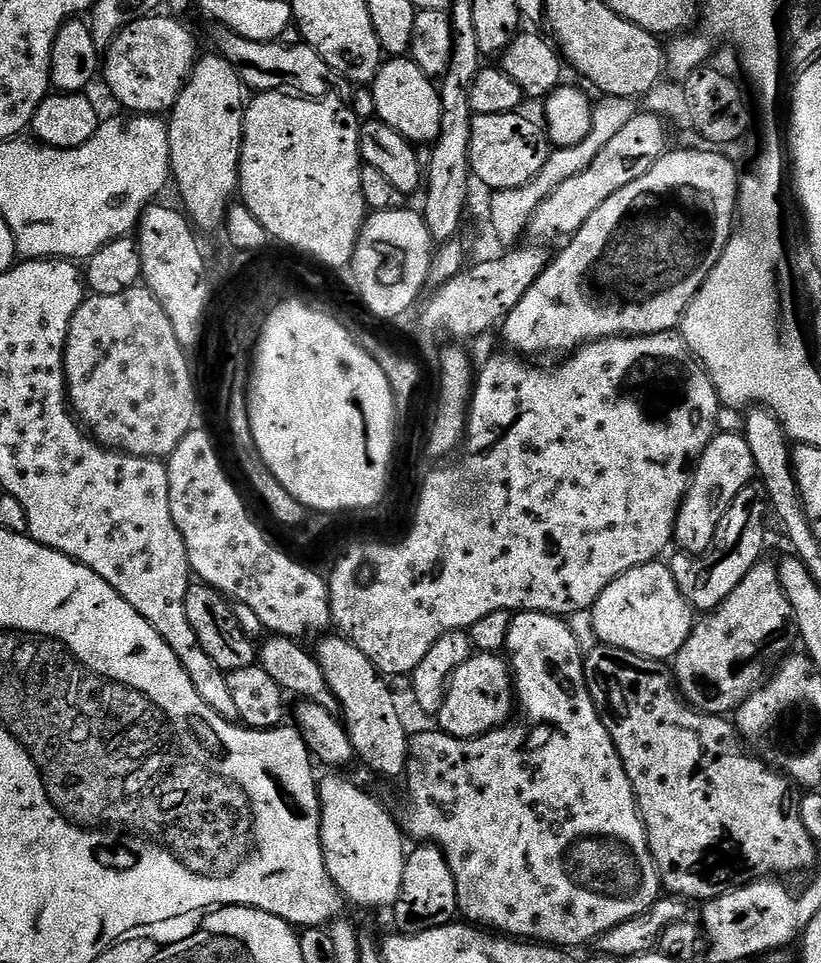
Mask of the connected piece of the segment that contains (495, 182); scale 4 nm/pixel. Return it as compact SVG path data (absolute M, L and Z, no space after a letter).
M519 111L506 114L473 115L470 130L468 161L472 175L488 190L501 192L507 188L517 188L530 182L546 166L550 151L550 137L543 127L540 128L528 116L520 116Z

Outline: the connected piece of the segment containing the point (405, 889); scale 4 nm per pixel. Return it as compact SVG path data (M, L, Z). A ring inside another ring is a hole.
M424 842L407 853L401 892L394 905L394 912L396 912L395 931L400 934L425 932L431 928L440 928L443 924L451 924L457 919L454 874L441 848L437 848L431 842Z

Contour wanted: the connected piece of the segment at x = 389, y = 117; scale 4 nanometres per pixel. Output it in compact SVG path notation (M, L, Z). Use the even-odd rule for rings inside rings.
M388 58L381 63L370 85L375 115L386 126L394 126L402 138L417 146L431 145L438 138L442 122L442 102L437 81L423 72L410 58Z

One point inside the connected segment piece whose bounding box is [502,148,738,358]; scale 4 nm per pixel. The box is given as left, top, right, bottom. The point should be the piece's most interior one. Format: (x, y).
(631, 270)

